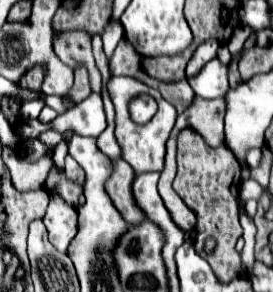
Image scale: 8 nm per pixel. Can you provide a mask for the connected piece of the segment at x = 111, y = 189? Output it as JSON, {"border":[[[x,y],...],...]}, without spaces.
{"border":[[[121,158],[111,160],[111,166],[113,166],[113,172],[111,172],[109,180],[105,182],[105,192],[111,198],[113,206],[117,206],[119,214],[129,224],[137,224],[139,220],[145,220],[141,210],[137,210],[137,206],[133,206],[133,196],[129,192],[129,184],[135,178],[133,168]]]}

